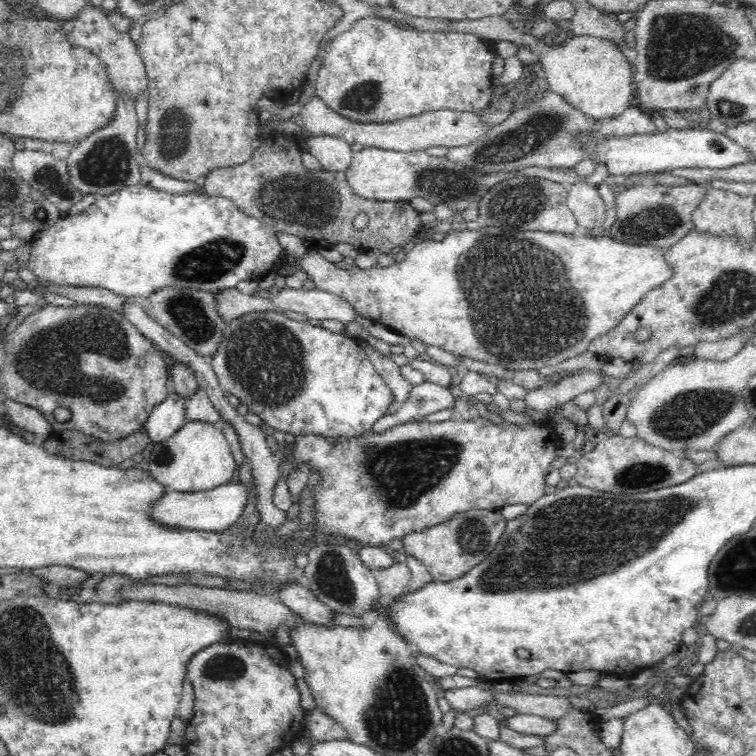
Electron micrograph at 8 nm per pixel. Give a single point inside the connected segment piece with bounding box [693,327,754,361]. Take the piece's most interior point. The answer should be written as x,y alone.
722,350

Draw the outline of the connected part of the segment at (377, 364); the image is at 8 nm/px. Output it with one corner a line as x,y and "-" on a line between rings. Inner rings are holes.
359,340
359,342
361,348
366,351
366,356
373,362
375,371
394,394
394,403
402,405
410,397
412,384
403,376
399,366
392,359
382,356
367,342
363,340

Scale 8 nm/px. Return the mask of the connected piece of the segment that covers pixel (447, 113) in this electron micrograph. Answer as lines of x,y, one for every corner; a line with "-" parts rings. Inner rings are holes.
313,97
299,112
302,129
308,130
313,136
336,136
351,145
358,142
364,147
376,147
398,152
425,150
434,146
466,146
481,139
493,126
481,121
481,113
472,111
442,109
430,111
413,117
385,123
361,123
352,121
326,106
321,99

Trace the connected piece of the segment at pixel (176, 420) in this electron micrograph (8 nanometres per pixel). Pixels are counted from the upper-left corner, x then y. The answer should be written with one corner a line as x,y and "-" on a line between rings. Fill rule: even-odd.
172,391
165,402
154,408
145,422
145,432
153,444
168,440
186,424
186,402
186,398

